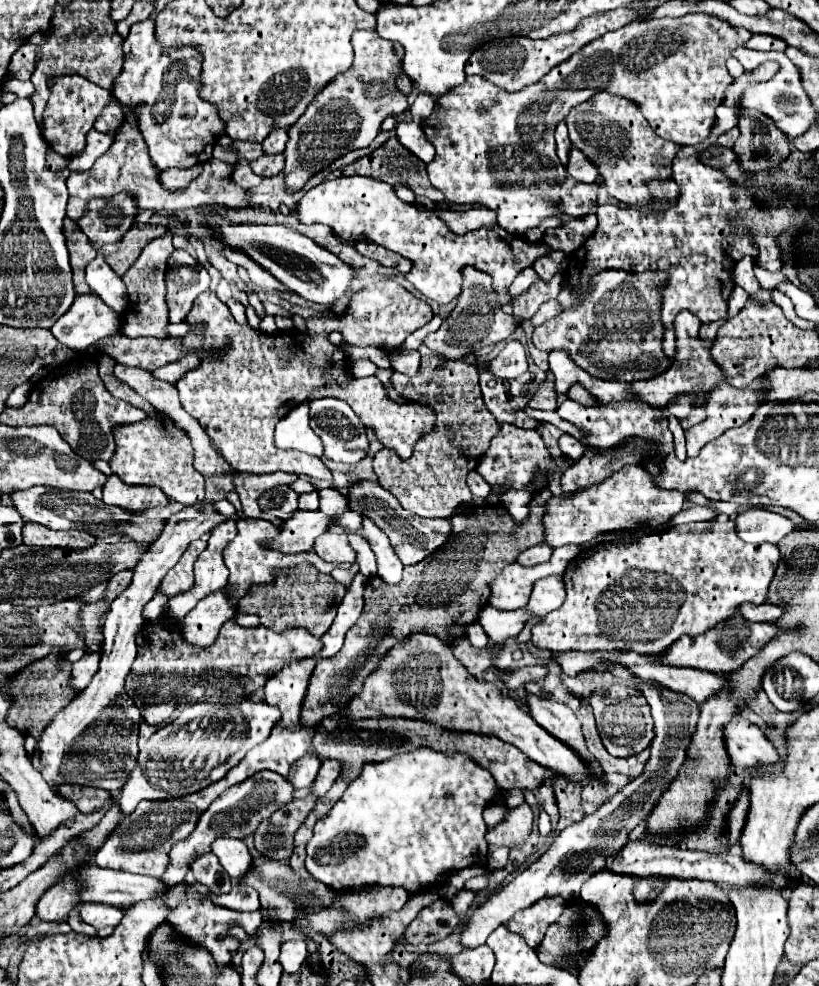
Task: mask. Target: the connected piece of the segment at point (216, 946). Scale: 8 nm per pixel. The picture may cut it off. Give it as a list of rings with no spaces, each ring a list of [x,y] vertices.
[[[189,884],[185,886],[185,892],[187,892],[187,896],[179,902],[177,910],[173,912],[173,916],[169,916],[169,918],[167,918],[167,922],[169,922],[169,924],[173,924],[173,926],[175,926],[175,930],[177,930],[177,934],[179,934],[179,936],[183,936],[187,942],[203,944],[203,946],[205,946],[205,948],[207,948],[207,950],[215,956],[215,960],[217,960],[217,964],[219,964],[219,966],[229,964],[229,962],[231,962],[233,952],[235,952],[235,950],[237,950],[237,946],[239,946],[239,940],[235,940],[235,938],[227,936],[229,926],[239,924],[239,926],[243,926],[243,928],[247,930],[247,934],[253,938],[253,936],[255,936],[255,928],[257,928],[257,926],[261,924],[261,920],[263,920],[263,914],[261,914],[261,912],[239,914],[239,912],[231,912],[231,910],[227,910],[227,908],[215,906],[215,904],[211,904],[209,900],[199,900],[197,890],[195,890],[193,886],[189,886]]]

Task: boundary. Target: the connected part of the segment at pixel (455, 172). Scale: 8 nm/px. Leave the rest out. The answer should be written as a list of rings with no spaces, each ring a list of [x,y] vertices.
[[[685,14],[681,18],[659,18],[659,20],[643,20],[633,22],[617,32],[607,32],[599,40],[583,46],[575,56],[557,64],[543,80],[531,84],[515,94],[505,92],[503,88],[493,86],[481,76],[467,76],[467,84],[463,88],[453,88],[443,96],[443,100],[435,102],[435,110],[429,118],[421,122],[423,132],[429,142],[435,144],[435,158],[427,164],[427,174],[431,184],[445,194],[447,204],[479,204],[497,214],[497,224],[515,234],[525,236],[527,230],[537,228],[545,218],[559,216],[563,210],[557,202],[549,202],[545,196],[539,196],[537,184],[527,186],[527,182],[511,182],[499,180],[491,170],[491,154],[503,148],[503,142],[527,142],[527,144],[543,144],[555,142],[553,132],[557,122],[561,122],[567,112],[587,102],[591,96],[599,92],[609,92],[623,96],[637,104],[643,116],[649,120],[649,126],[665,140],[675,144],[699,144],[709,138],[711,128],[715,126],[715,110],[725,98],[725,90],[731,86],[733,76],[727,72],[725,62],[731,52],[749,42],[753,34],[745,28],[737,28],[727,20],[721,20],[711,14]]]

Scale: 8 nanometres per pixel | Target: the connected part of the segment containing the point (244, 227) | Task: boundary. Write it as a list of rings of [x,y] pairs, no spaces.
[[[209,218],[209,226],[223,236],[223,242],[231,248],[245,250],[257,264],[263,264],[275,278],[279,278],[291,292],[309,302],[333,306],[347,294],[349,284],[357,276],[357,268],[343,262],[339,256],[319,246],[305,234],[299,234],[287,226],[257,226],[257,224],[233,224],[223,218]]]

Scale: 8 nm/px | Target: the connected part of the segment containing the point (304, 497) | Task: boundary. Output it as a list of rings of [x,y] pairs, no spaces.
[[[319,492],[301,494],[299,496],[299,508],[303,508],[303,510],[317,510],[319,508]]]

